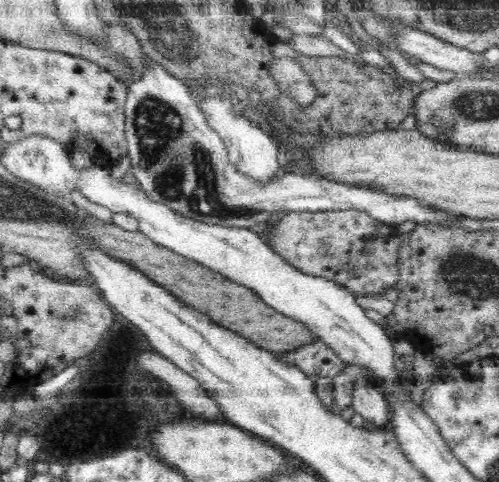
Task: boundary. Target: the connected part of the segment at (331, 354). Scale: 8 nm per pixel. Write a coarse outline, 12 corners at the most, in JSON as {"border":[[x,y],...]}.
{"border":[[319,337],[277,353],[307,376],[334,378],[347,364]]}

